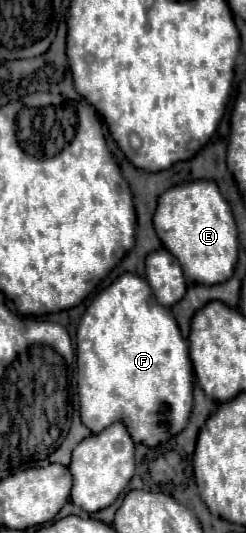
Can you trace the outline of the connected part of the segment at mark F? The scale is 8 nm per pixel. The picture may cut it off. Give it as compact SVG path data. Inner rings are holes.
M130 272L122 274L90 302L76 330L76 364L80 414L90 432L98 434L106 426L122 422L134 442L156 446L186 428L192 410L192 362L188 346L172 312L156 302L148 282L140 276Z

